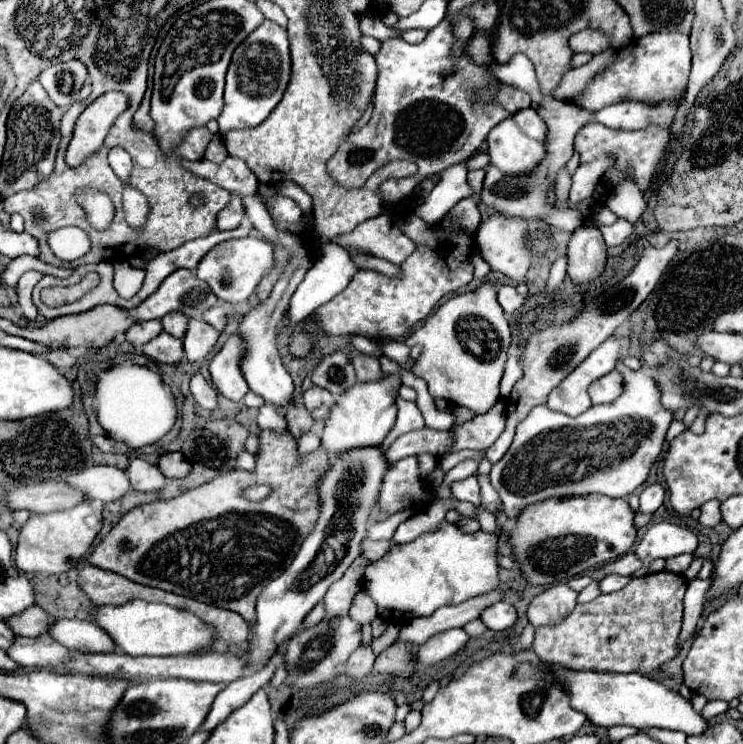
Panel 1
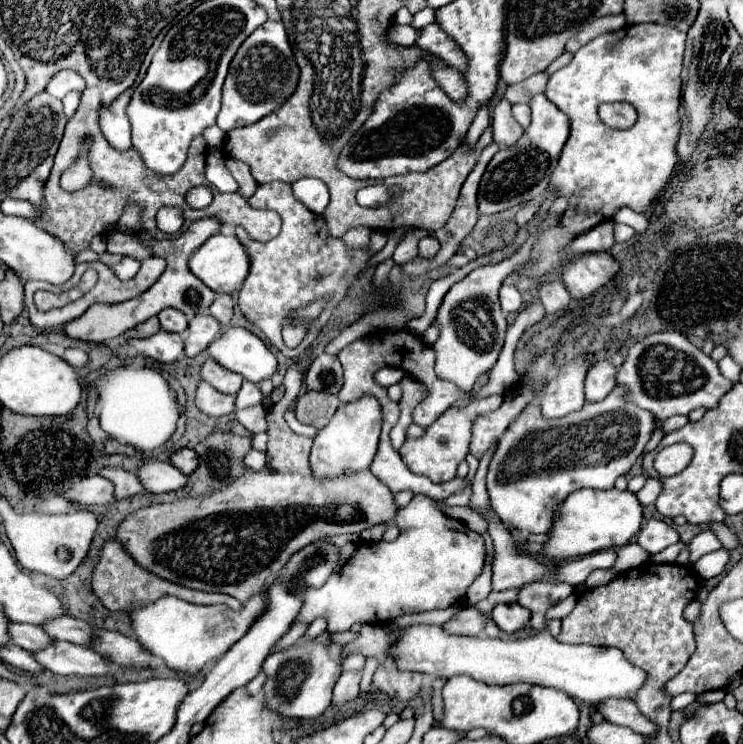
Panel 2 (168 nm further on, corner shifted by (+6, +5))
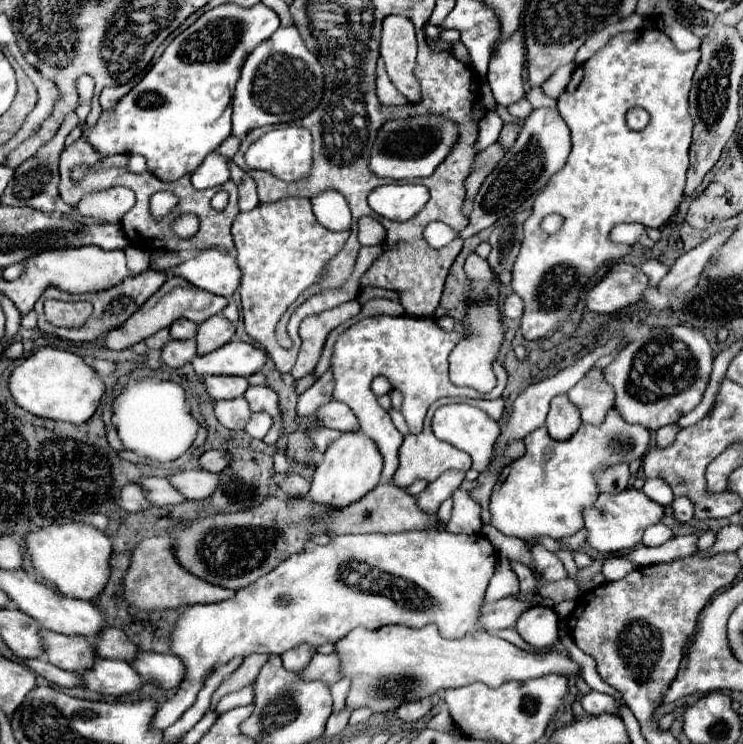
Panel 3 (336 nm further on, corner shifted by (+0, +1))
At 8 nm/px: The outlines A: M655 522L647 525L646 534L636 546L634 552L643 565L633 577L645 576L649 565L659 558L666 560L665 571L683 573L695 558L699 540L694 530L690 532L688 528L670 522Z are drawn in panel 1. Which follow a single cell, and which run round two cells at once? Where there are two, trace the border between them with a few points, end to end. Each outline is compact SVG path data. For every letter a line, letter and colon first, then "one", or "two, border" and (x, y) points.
A: two, border (693, 554), (682, 553), (669, 557), (666, 560)

